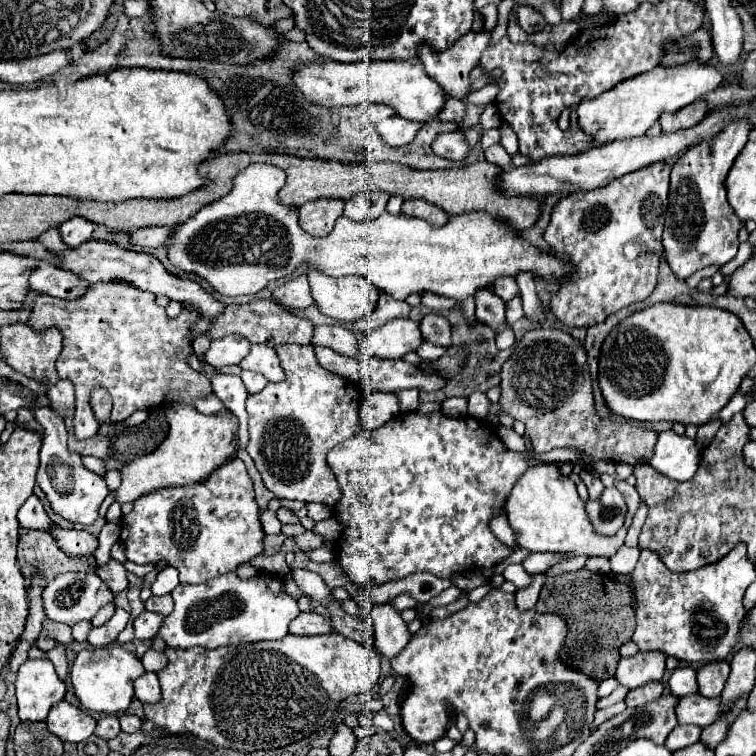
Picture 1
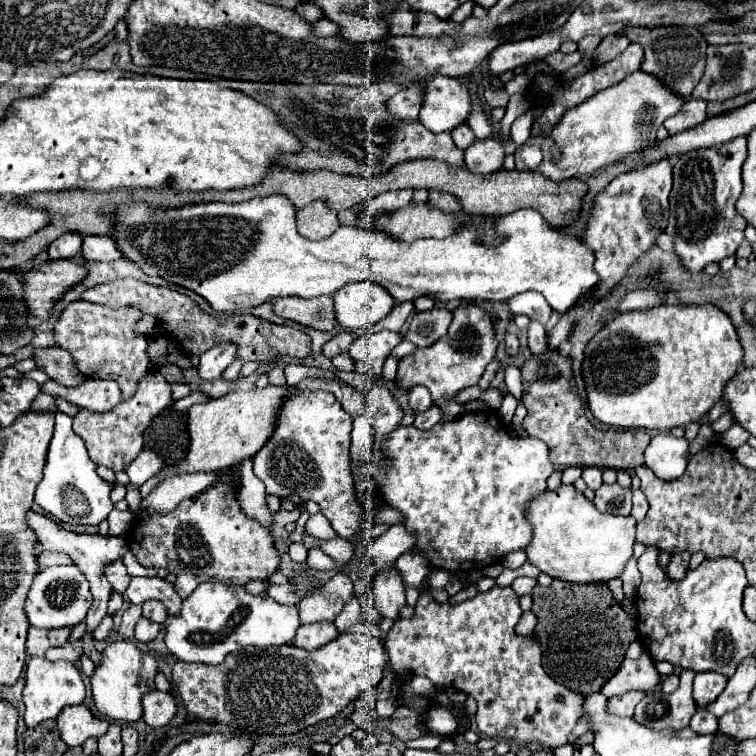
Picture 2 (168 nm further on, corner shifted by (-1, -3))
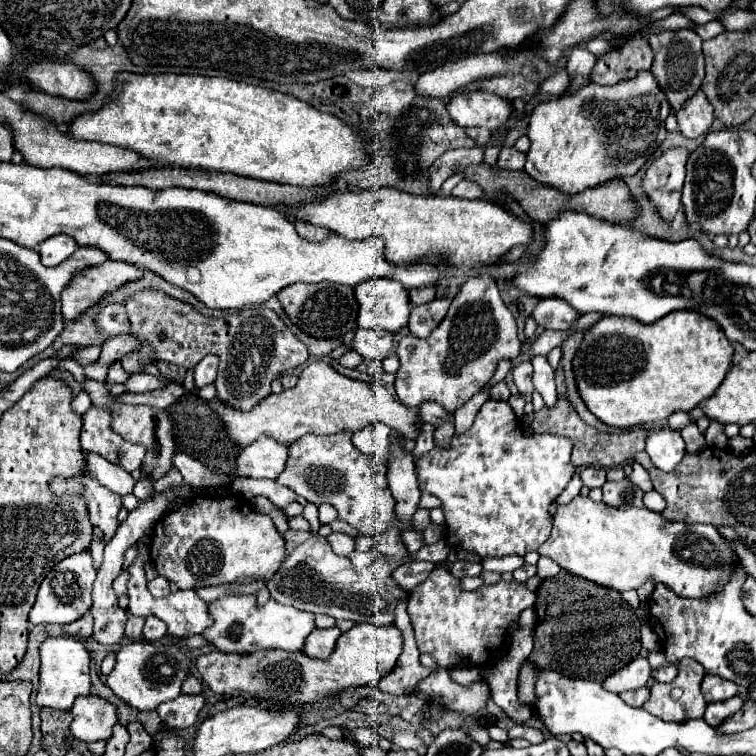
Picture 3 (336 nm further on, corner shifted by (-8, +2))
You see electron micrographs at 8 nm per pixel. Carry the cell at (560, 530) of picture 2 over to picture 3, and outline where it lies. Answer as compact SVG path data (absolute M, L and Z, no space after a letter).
M575 496L569 504L561 504L553 518L553 530L545 544L537 550L541 556L551 558L563 570L591 580L599 586L613 588L617 592L639 588L649 576L657 584L665 584L677 596L697 598L707 596L721 588L733 572L733 560L737 554L725 544L723 536L711 524L665 524L659 512L649 512L647 508L617 510L603 502L593 502L589 496Z

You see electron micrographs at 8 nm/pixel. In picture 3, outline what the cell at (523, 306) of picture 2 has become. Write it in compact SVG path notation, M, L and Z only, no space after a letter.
M541 298L533 310L535 322L549 330L567 330L577 316L579 312L561 298Z

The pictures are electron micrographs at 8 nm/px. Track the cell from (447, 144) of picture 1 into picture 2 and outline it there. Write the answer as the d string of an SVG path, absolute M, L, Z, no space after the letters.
M488 139L488 141L476 141L472 147L464 151L466 155L466 167L472 173L490 175L504 167L504 145L500 139Z

